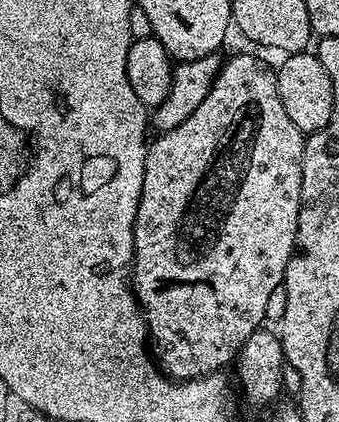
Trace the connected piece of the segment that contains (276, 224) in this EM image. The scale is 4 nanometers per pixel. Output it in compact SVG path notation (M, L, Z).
M235 55L219 68L219 76L213 81L205 101L177 125L177 129L162 132L159 139L150 140L145 157L145 177L135 218L135 262L133 264L133 294L146 318L150 342L159 350L158 362L162 370L176 381L199 379L202 375L214 375L224 370L227 362L234 360L248 337L260 330L271 298L276 298L283 285L283 274L297 248L295 238L299 232L299 198L301 197L301 173L303 172L302 131L289 121L285 105L281 105L281 93L277 93L276 72L271 71L255 55Z

